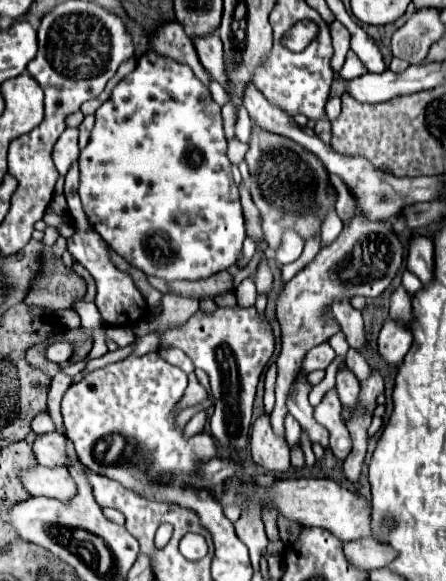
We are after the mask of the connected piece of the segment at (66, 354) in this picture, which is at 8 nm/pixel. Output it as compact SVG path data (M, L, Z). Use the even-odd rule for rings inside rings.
M56 341L56 343L46 347L44 355L52 363L64 363L74 355L74 345L70 341Z

